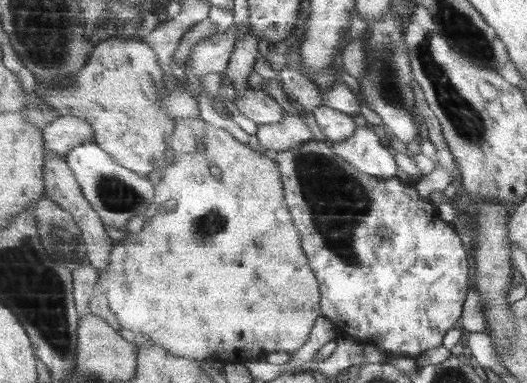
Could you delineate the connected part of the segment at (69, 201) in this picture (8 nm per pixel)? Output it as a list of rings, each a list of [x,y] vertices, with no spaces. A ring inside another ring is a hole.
[[[46,149],[44,173],[45,186],[47,187],[46,196],[52,198],[66,211],[69,211],[83,233],[85,246],[87,247],[87,263],[99,269],[99,271],[104,271],[110,263],[114,241],[106,227],[102,224],[101,215],[85,198],[82,186],[68,165],[67,158],[53,153],[51,149]]]

